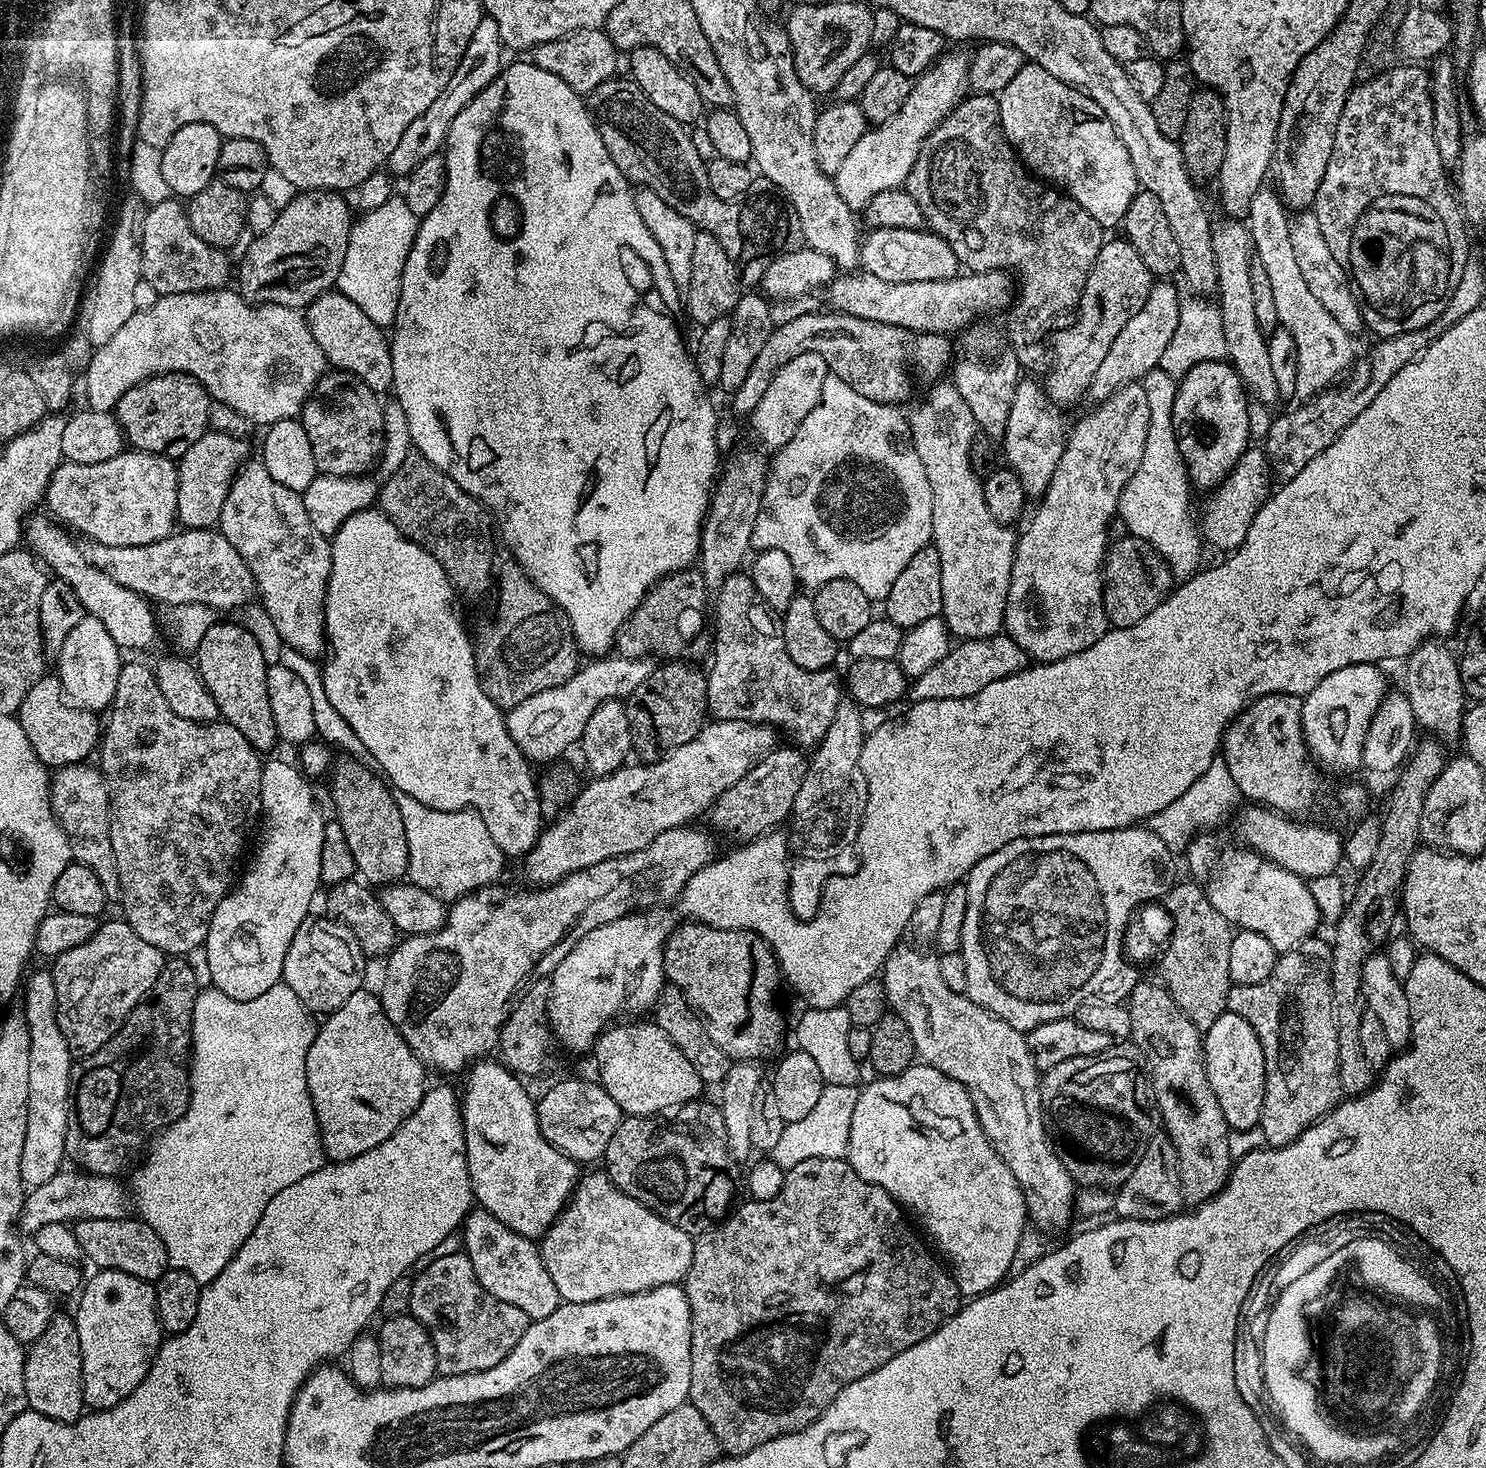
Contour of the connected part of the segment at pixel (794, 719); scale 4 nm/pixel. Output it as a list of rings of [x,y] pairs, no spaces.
[[[743,571],[734,572],[722,582],[722,586],[715,589],[714,592],[714,608],[716,604],[716,665],[713,666],[712,672],[707,673],[708,689],[706,690],[706,698],[708,699],[708,716],[712,720],[737,720],[738,722],[754,722],[755,724],[766,724],[770,728],[775,728],[781,733],[784,732],[789,736],[793,745],[799,746],[804,750],[812,750],[820,743],[820,739],[826,734],[826,730],[830,726],[830,722],[834,722],[834,710],[838,710],[838,702],[842,698],[842,676],[836,673],[835,667],[823,668],[822,670],[806,670],[802,666],[798,666],[794,662],[794,658],[790,658],[790,654],[786,654],[786,642],[781,625],[778,623],[777,617],[771,608],[765,604],[762,594],[758,594],[758,590],[754,586],[751,575],[745,574]]]

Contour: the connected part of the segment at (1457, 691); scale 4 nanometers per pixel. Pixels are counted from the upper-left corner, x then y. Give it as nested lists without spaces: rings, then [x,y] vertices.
[[[1436,638],[1426,640],[1405,659],[1405,684],[1402,688],[1410,702],[1417,727],[1430,731],[1427,733],[1445,747],[1451,748],[1461,741],[1468,699],[1462,686],[1459,661],[1444,644],[1447,643]]]

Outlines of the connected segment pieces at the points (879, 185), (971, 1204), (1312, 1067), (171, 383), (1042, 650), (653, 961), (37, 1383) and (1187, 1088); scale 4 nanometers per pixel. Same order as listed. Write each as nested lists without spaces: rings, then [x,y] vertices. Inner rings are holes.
[[[951,52],[941,56],[913,83],[906,102],[902,102],[902,110],[898,110],[894,118],[864,132],[862,138],[858,138],[854,150],[850,150],[849,156],[842,161],[842,166],[838,166],[834,179],[838,194],[846,206],[853,210],[863,210],[874,194],[901,187],[907,181],[924,139],[965,99],[969,87],[970,60],[960,52]]]
[[[923,1062],[913,1063],[912,1067],[897,1076],[877,1078],[872,1084],[863,1085],[859,1089],[859,1094],[860,1097],[850,1123],[849,1146],[846,1155],[848,1165],[866,1182],[877,1184],[879,1188],[889,1192],[901,1209],[907,1210],[909,1213],[912,1211],[920,1219],[921,1226],[928,1231],[927,1239],[931,1241],[934,1248],[934,1243],[936,1243],[935,1251],[946,1261],[952,1281],[958,1286],[961,1297],[975,1298],[982,1295],[983,1292],[990,1292],[992,1289],[1000,1287],[1008,1276],[1010,1262],[1014,1262],[1014,1250],[1018,1250],[1018,1242],[1026,1230],[1026,1221],[1029,1219],[1028,1204],[1024,1201],[1024,1192],[1018,1186],[1014,1174],[1010,1174],[1006,1162],[1002,1162],[1002,1158],[998,1158],[998,1154],[992,1148],[992,1143],[986,1138],[986,1134],[978,1122],[978,1114],[974,1110],[974,1102],[970,1098],[970,1094],[957,1080],[934,1070]]]
[[[1327,939],[1303,940],[1289,952],[1279,953],[1274,970],[1257,984],[1233,984],[1228,991],[1227,1011],[1250,1022],[1262,1042],[1266,1062],[1266,1086],[1262,1098],[1259,1128],[1270,1148],[1285,1148],[1305,1130],[1332,1111],[1342,1099],[1340,1091],[1340,1063],[1338,1062],[1338,1030],[1334,1022],[1334,994],[1332,993],[1332,949]]]
[[[163,372],[161,376],[151,376],[136,384],[116,403],[114,415],[124,432],[124,439],[137,452],[149,452],[159,456],[179,458],[186,454],[186,450],[196,448],[203,441],[205,432],[209,431],[208,415],[212,397],[192,376],[184,372]]]
[[[1140,382],[1124,384],[1114,394],[1110,394],[1105,400],[1099,401],[1095,407],[1096,409],[1093,412],[1086,413],[1073,428],[1071,425],[1064,442],[1062,458],[1058,458],[1058,470],[1054,470],[1054,478],[1050,478],[1050,486],[1039,501],[1039,504],[1041,503],[1040,509],[1033,514],[1032,521],[1028,524],[1028,529],[1024,533],[1022,531],[1019,533],[1016,542],[1016,553],[1012,563],[1008,597],[1004,607],[1003,631],[1011,640],[1018,642],[1018,646],[1022,646],[1024,653],[1036,662],[1049,664],[1055,660],[1066,658],[1070,654],[1078,654],[1082,650],[1094,646],[1094,642],[1098,642],[1098,638],[1102,638],[1102,634],[1106,634],[1110,627],[1108,615],[1104,609],[1104,556],[1108,552],[1110,543],[1108,527],[1111,526],[1112,520],[1114,524],[1117,519],[1120,495],[1126,486],[1126,482],[1130,482],[1130,478],[1141,471],[1140,463],[1144,460],[1144,451],[1150,448],[1150,441],[1146,438],[1146,432],[1150,427],[1150,409],[1146,400],[1146,390],[1143,383]]]
[[[657,906],[647,910],[637,910],[590,930],[562,958],[559,966],[550,973],[550,991],[548,993],[548,1022],[552,1025],[552,1035],[564,1048],[572,1052],[591,1053],[601,1032],[621,1018],[632,1018],[635,1012],[644,1012],[655,1005],[662,987],[664,976],[664,943],[678,920],[668,913],[669,909]]]
[[[57,1315],[48,1329],[27,1349],[24,1357],[26,1398],[28,1408],[46,1418],[72,1424],[85,1411],[84,1383],[82,1382],[82,1350],[78,1346],[76,1321],[71,1315]]]
[[[1133,983],[1132,994],[1126,1001],[1132,1023],[1130,1040],[1131,1043],[1137,1044],[1135,1047],[1139,1049],[1142,1056],[1142,1051],[1144,1051],[1143,1059],[1146,1061],[1146,1072],[1150,1077],[1150,1096],[1154,1101],[1155,1111],[1162,1121],[1163,1131],[1173,1143],[1174,1150],[1177,1151],[1183,1203],[1188,1206],[1199,1206],[1204,1201],[1217,1196],[1228,1183],[1228,1175],[1232,1173],[1234,1163],[1228,1145],[1230,1129],[1222,1114],[1222,1106],[1218,1106],[1218,1098],[1208,1081],[1204,1065],[1204,1041],[1201,1029],[1196,1028],[1192,1019],[1180,1009],[1178,1002],[1174,1002],[1174,998],[1163,983],[1140,983]]]

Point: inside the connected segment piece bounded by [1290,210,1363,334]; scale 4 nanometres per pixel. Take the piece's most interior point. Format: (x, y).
(1325, 278)

